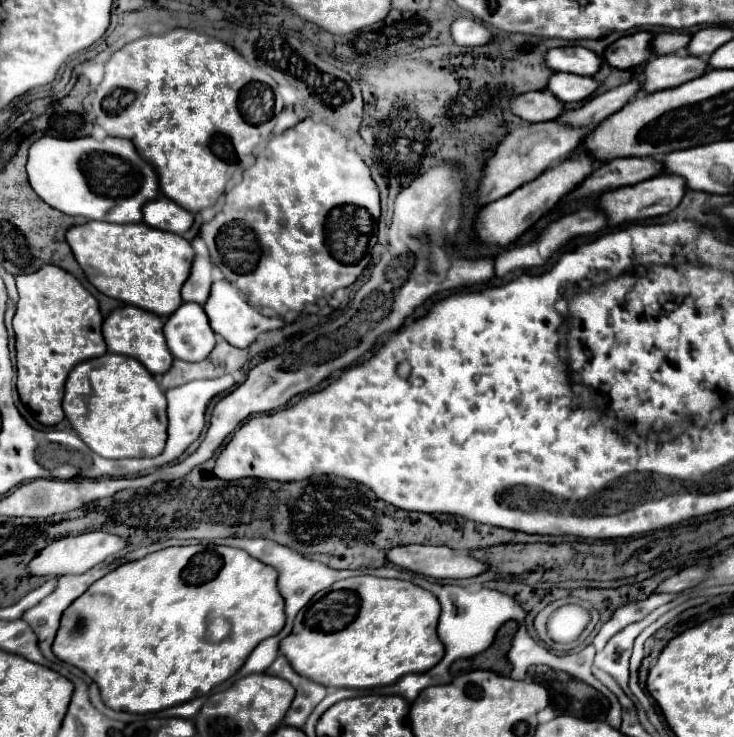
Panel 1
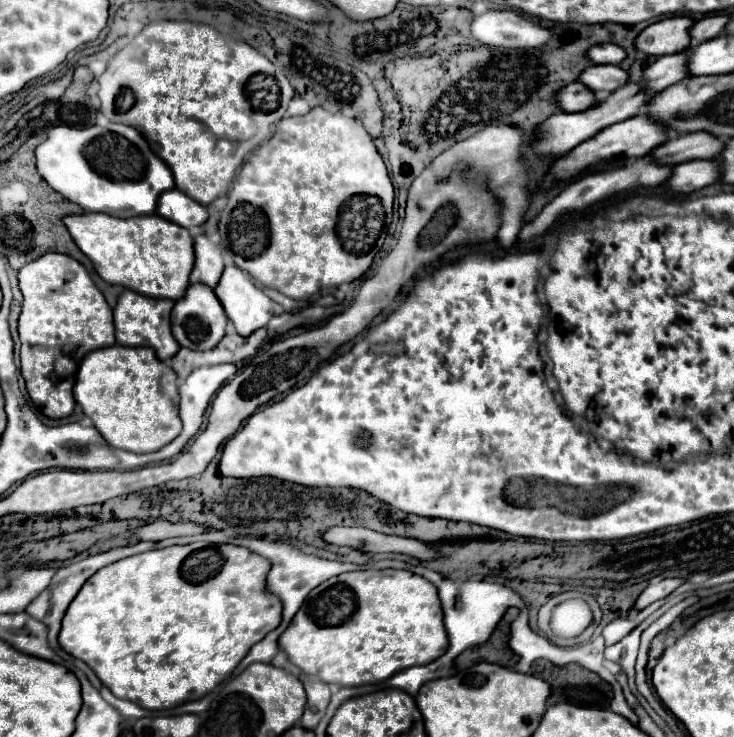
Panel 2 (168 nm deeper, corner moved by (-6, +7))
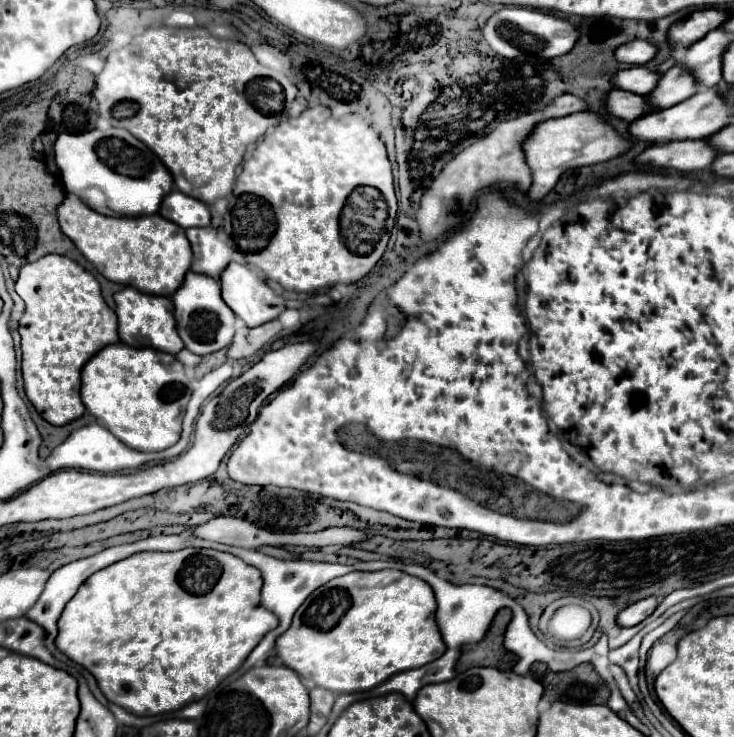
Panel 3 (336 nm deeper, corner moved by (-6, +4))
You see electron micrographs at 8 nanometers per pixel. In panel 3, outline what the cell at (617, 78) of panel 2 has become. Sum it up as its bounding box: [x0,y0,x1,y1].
[612,67,660,95]

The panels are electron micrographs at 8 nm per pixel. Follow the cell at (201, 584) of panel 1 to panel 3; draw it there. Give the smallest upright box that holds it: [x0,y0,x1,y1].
[56,549,278,715]

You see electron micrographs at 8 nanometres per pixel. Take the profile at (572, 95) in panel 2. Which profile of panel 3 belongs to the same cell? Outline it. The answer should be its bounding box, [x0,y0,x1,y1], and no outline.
[604,89,648,121]

